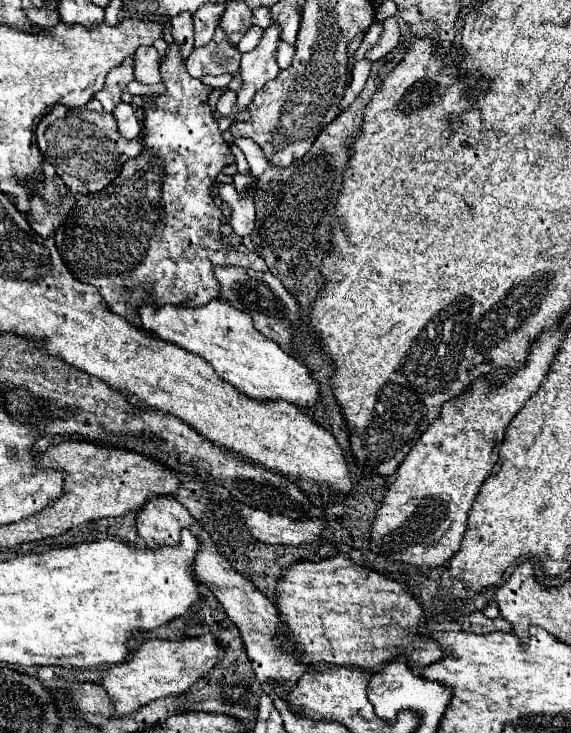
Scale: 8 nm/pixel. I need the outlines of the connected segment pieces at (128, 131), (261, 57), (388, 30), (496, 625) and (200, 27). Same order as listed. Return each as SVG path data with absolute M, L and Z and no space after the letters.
M121 102L121 104L115 108L113 116L115 116L115 120L117 120L117 128L119 128L119 134L121 134L123 138L133 140L133 138L137 138L137 136L141 134L141 122L139 122L137 114L133 112L131 104Z
M271 24L255 50L245 52L241 58L241 78L243 88L237 92L235 112L247 110L253 100L253 94L263 88L265 82L273 80L279 74L279 66L275 62L275 50L279 44L279 24Z
M389 16L387 20L383 20L383 36L381 36L379 44L369 50L367 58L369 58L369 60L379 60L379 58L383 58L383 56L389 54L393 48L397 48L399 38L401 38L401 32L399 32L397 18L395 18L395 16Z
M473 610L469 614L459 614L455 618L455 622L461 624L463 630L469 630L473 634L491 634L491 632L497 632L497 630L511 632L511 624L507 620L503 620L503 618L489 620L479 610Z
M205 4L203 8L199 8L199 12L195 12L195 16L193 16L195 48L201 48L207 42L211 42L215 26L217 26L223 10L225 10L225 4Z

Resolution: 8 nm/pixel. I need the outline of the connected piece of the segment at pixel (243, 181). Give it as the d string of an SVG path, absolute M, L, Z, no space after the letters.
M235 172L235 176L233 176L233 186L235 186L235 188L239 190L239 194L243 196L245 190L253 190L253 174L251 174L251 172L245 172L245 174Z

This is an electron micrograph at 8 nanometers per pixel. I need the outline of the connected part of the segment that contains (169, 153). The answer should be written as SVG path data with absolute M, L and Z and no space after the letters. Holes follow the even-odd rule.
M177 42L167 46L167 54L159 70L165 84L165 94L143 96L147 102L143 106L143 152L127 160L121 170L121 178L115 178L105 190L79 196L67 222L55 232L55 244L71 274L85 284L93 284L105 298L109 310L127 318L135 326L141 326L137 308L149 292L157 304L207 304L219 296L215 266L241 266L259 272L269 270L267 264L243 244L231 246L219 230L223 224L223 212L211 196L211 184L217 174L235 160L225 146L207 104L213 88L189 76L181 56L181 46ZM153 188L157 188L157 192L161 190L161 200L153 200ZM123 288L129 288L131 296L119 294Z

